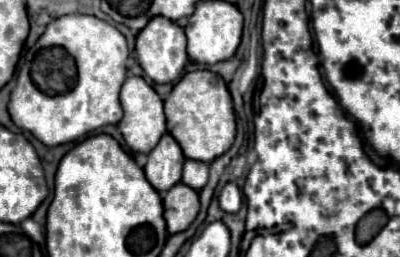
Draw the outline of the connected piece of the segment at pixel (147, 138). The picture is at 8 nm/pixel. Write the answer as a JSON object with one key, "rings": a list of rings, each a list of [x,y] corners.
{"rings":[[[127,76],[123,88],[121,88],[121,106],[123,106],[123,118],[117,124],[127,146],[133,152],[151,152],[159,138],[165,134],[165,114],[163,114],[163,100],[159,94],[141,78],[141,76]]]}

